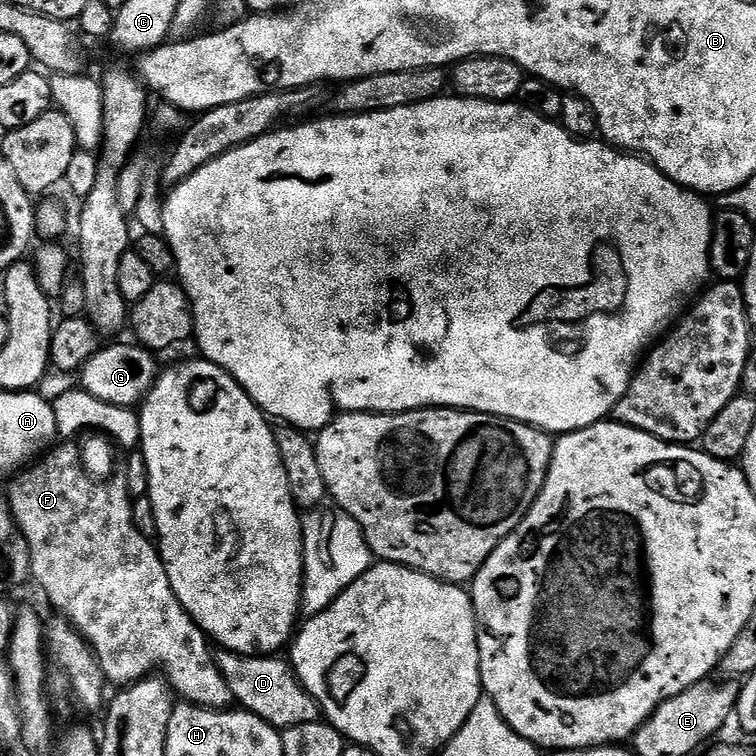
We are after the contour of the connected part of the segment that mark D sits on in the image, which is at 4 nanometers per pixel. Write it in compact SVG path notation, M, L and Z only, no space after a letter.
M223 650L217 651L214 656L216 668L230 688L233 701L243 711L254 714L262 718L262 722L281 730L290 726L306 726L320 720L322 713L318 702L300 685L291 663L287 659L279 660L280 658L276 654L243 656Z

